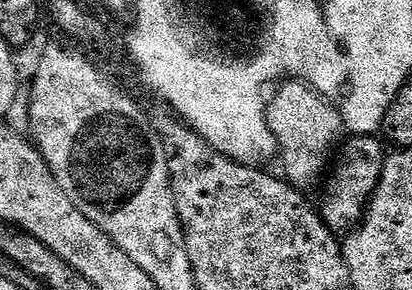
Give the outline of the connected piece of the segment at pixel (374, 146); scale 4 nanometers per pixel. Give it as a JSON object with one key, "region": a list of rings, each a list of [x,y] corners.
{"region":[[[354,136],[349,140],[350,143],[347,141],[341,147],[340,157],[333,163],[325,179],[326,191],[322,194],[322,206],[320,205],[320,213],[326,226],[335,232],[349,232],[361,223],[366,208],[370,204],[370,197],[378,187],[378,181],[382,175],[383,143],[374,136]]]}

